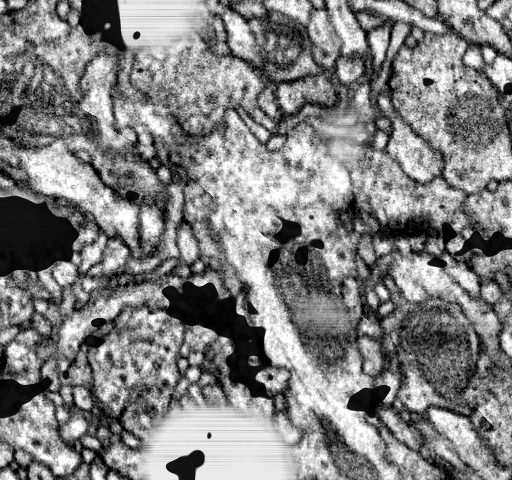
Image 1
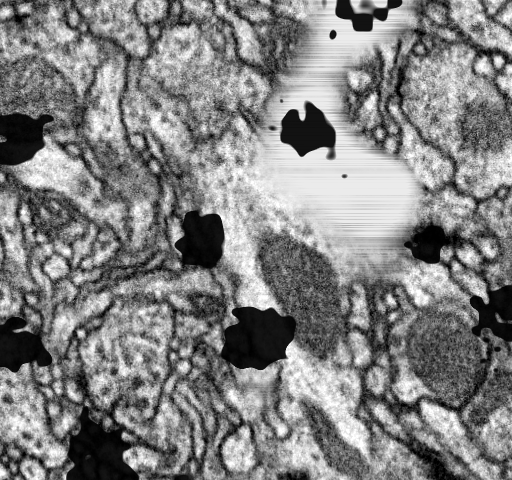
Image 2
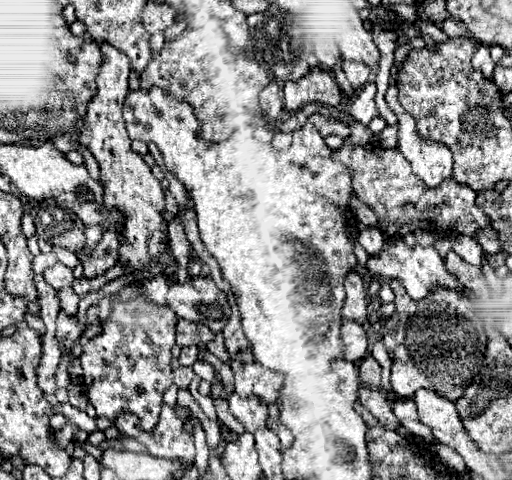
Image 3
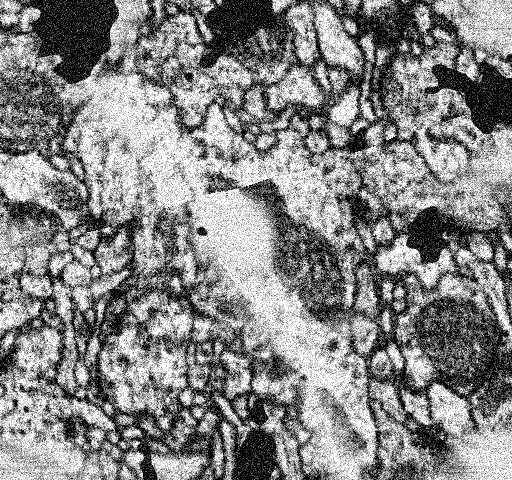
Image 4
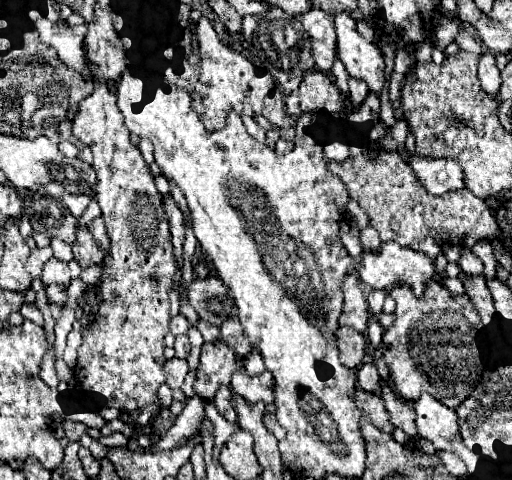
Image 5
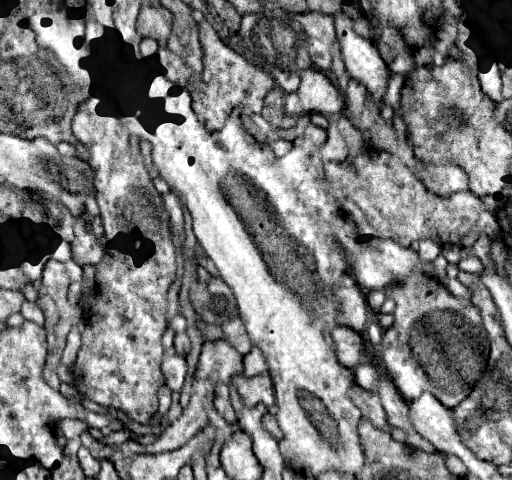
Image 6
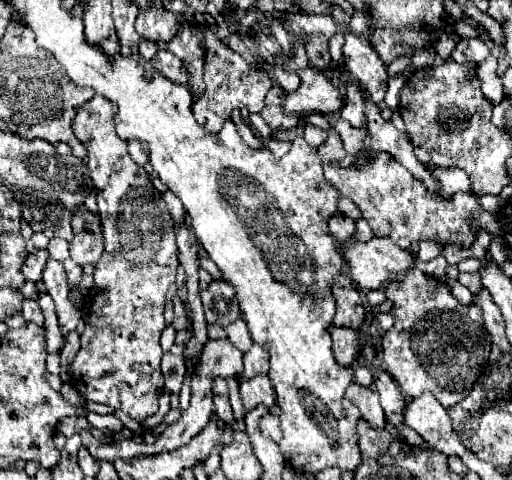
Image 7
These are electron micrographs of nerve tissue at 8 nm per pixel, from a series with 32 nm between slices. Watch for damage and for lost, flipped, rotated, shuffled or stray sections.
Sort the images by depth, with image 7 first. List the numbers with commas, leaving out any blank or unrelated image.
7, 6, 5, 4, 3, 2, 1

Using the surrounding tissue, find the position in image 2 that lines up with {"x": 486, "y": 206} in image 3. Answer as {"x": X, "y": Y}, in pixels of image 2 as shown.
{"x": 489, "y": 214}

